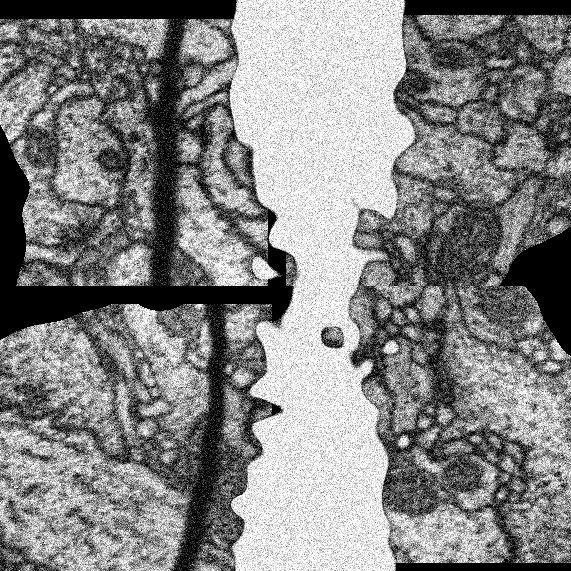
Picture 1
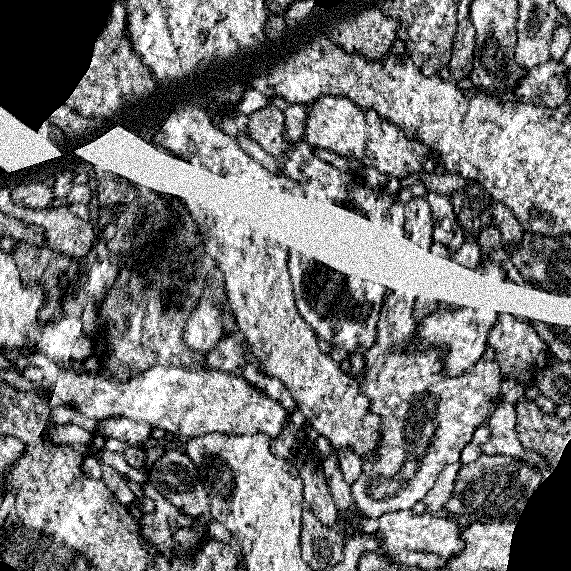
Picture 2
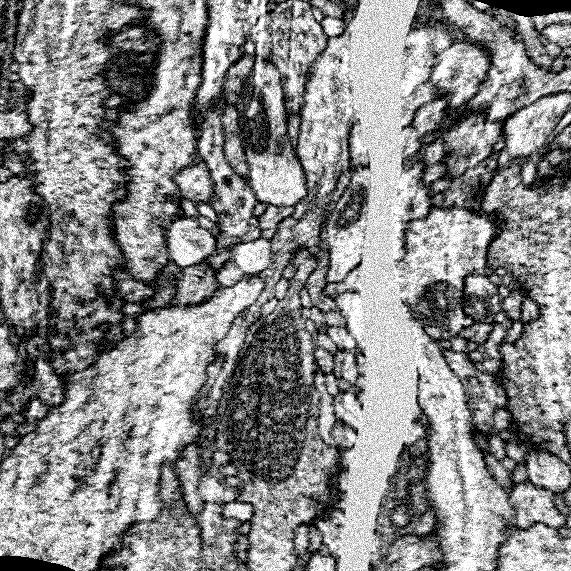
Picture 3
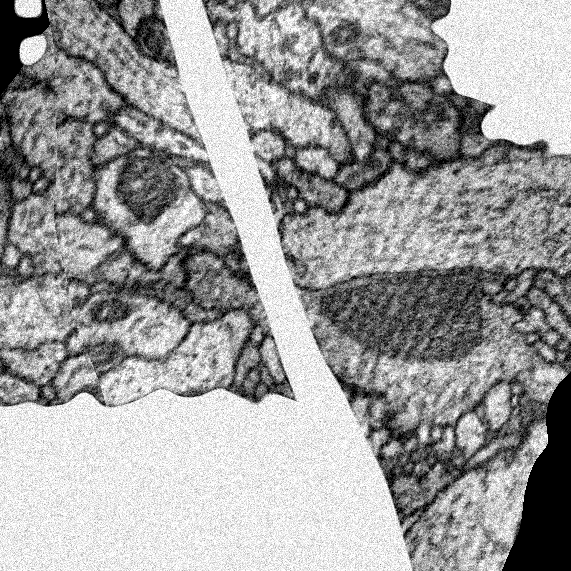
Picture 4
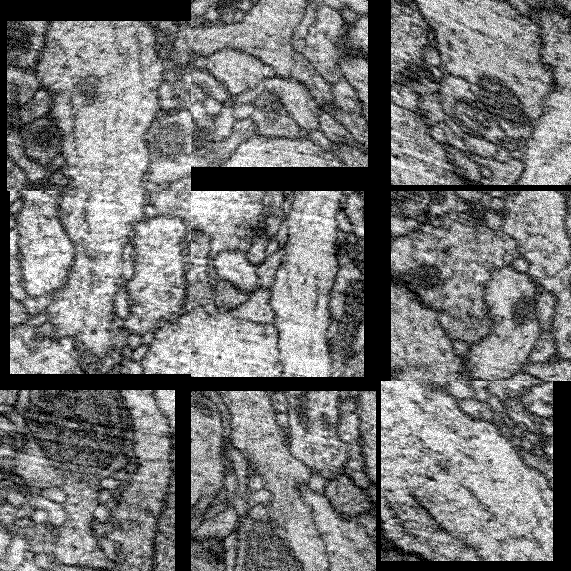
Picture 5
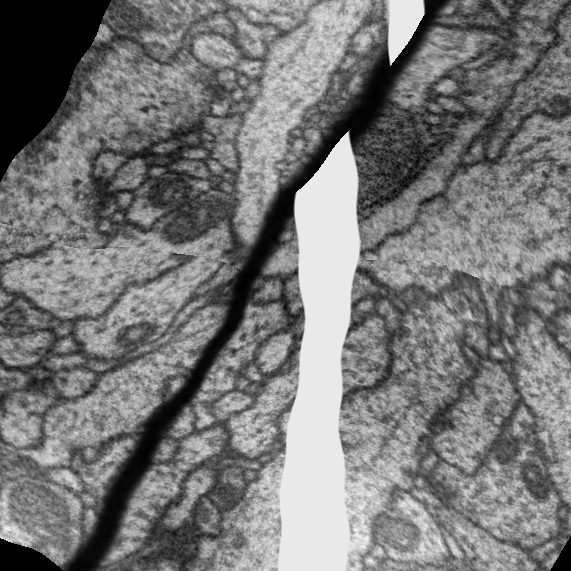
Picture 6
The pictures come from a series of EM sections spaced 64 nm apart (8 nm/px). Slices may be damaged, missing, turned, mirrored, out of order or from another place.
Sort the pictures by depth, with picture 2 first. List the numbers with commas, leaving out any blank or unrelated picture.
2, 5, 6, 3, 1, 4

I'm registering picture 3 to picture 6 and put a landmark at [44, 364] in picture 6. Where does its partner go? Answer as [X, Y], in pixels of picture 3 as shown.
[432, 151]

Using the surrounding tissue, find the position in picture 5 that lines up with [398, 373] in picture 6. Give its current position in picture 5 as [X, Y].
[77, 260]

